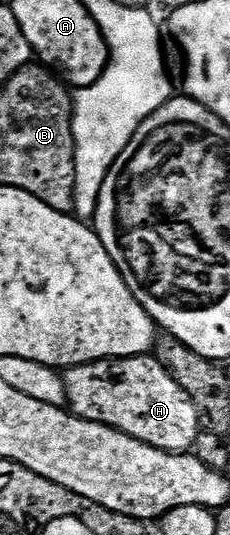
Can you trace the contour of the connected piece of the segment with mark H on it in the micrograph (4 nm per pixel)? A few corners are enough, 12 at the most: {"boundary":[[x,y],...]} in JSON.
{"boundary":[[152,354],[63,378],[72,414],[171,455],[199,432],[191,397]]}

